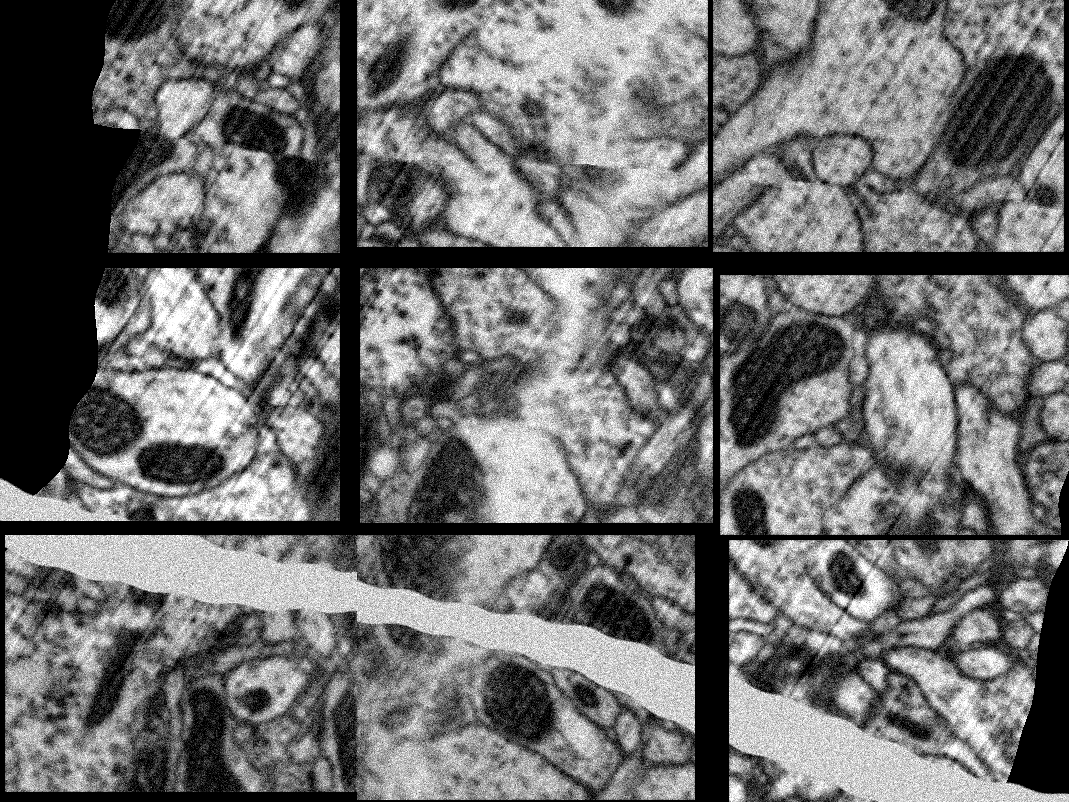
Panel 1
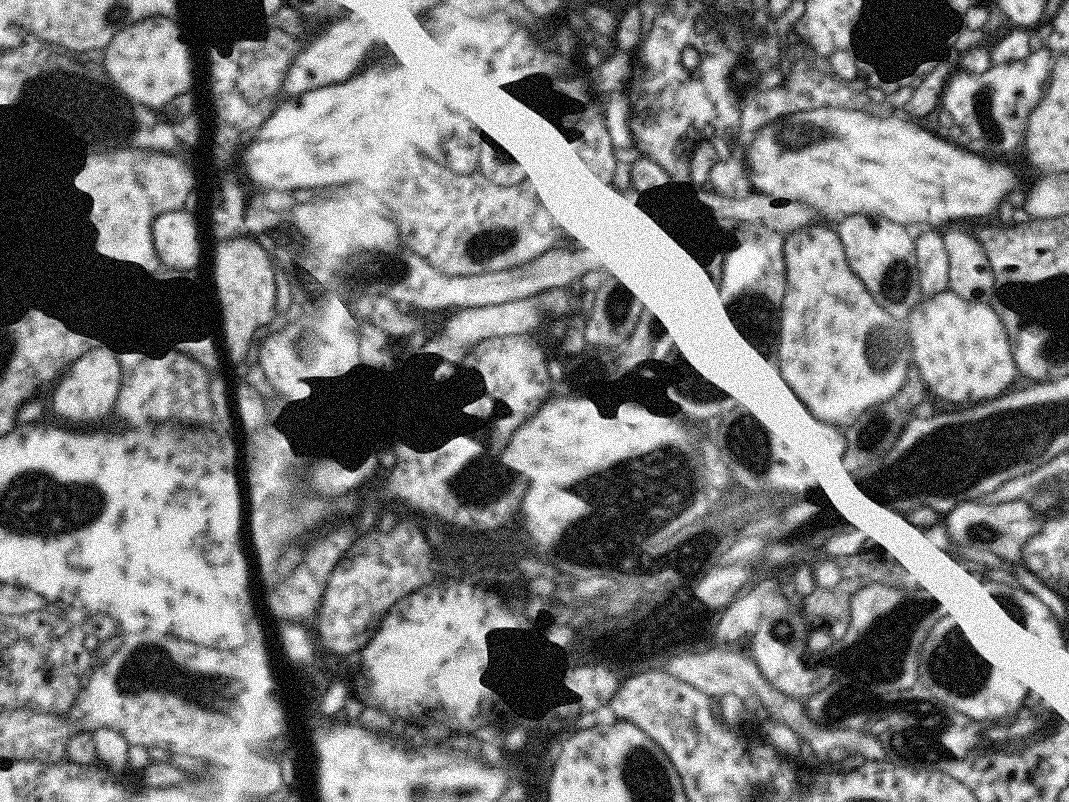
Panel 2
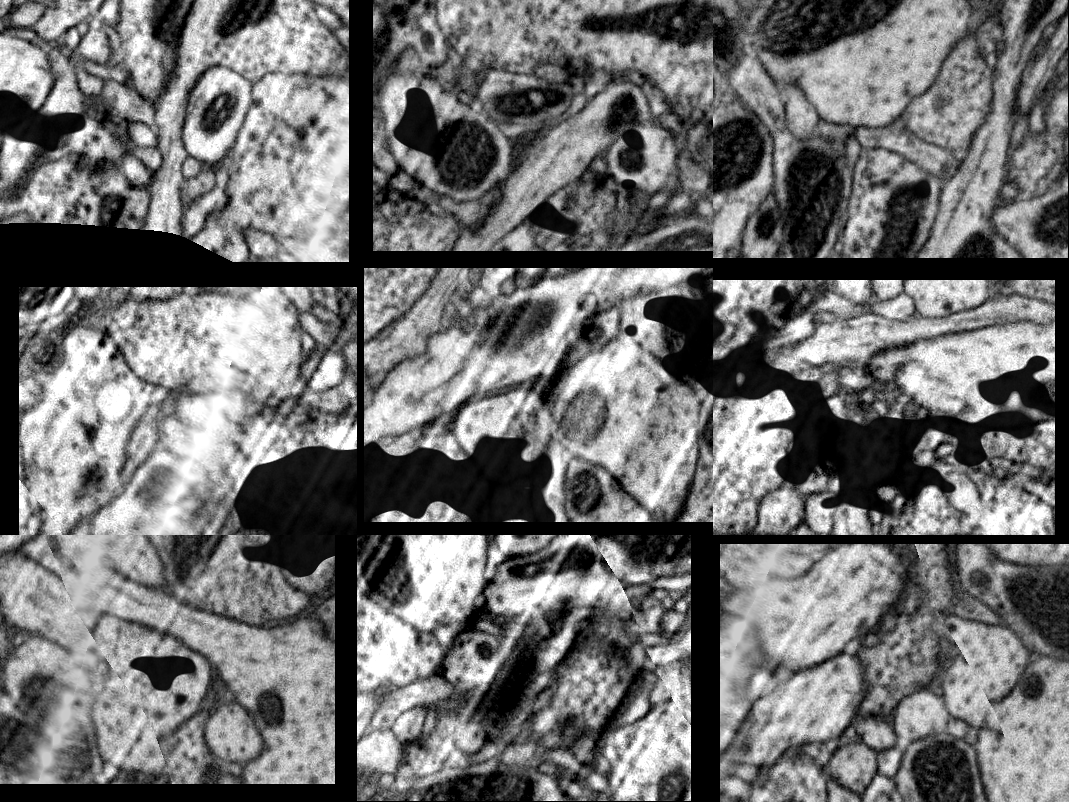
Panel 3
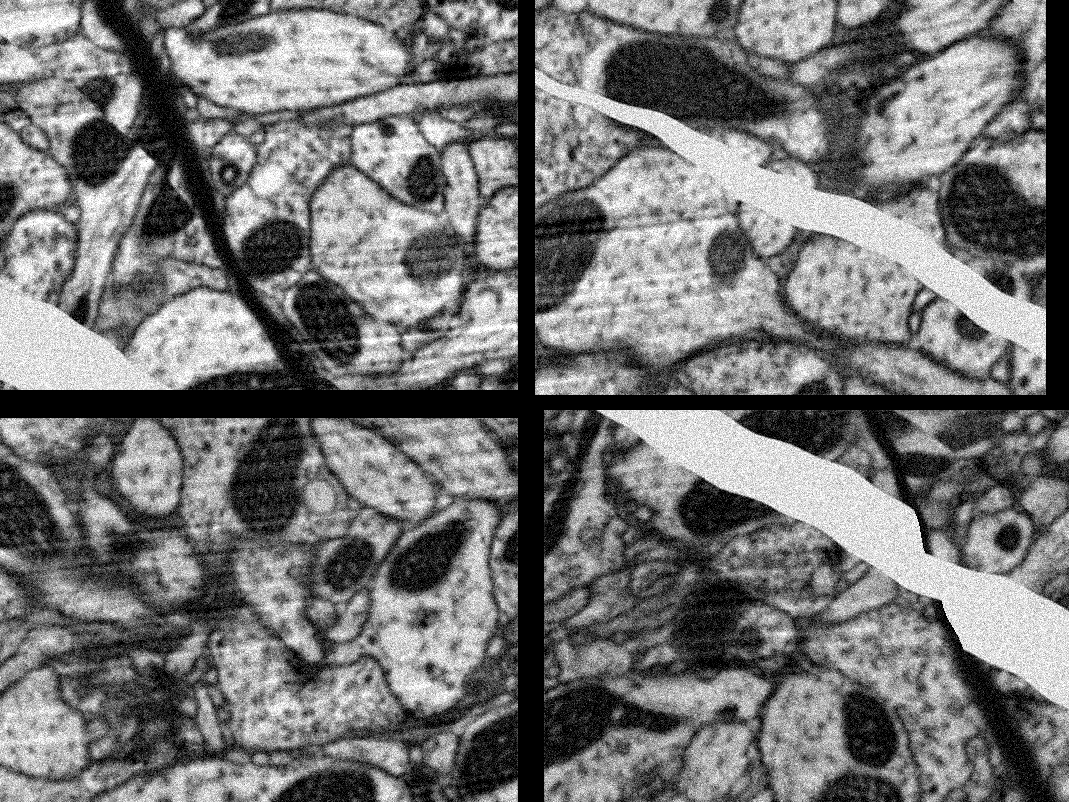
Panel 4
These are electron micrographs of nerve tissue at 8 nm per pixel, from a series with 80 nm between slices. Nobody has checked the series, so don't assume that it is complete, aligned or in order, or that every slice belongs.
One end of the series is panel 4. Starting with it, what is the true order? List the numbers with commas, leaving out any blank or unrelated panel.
4, 3, 1, 2

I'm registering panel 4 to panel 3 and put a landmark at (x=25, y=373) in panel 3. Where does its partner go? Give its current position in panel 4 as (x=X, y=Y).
(x=493, y=659)

